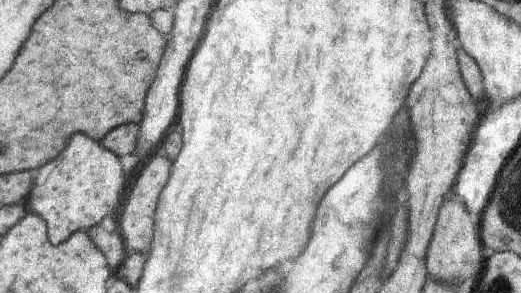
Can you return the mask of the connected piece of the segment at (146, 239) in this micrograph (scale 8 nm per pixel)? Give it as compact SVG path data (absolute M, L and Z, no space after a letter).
M158 154L136 176L136 182L134 182L130 195L124 203L122 220L120 220L123 247L127 254L142 253L147 258L151 251L156 207L160 193L166 182L168 182L168 176L170 176L170 170L172 170L172 162L170 160L167 156Z

